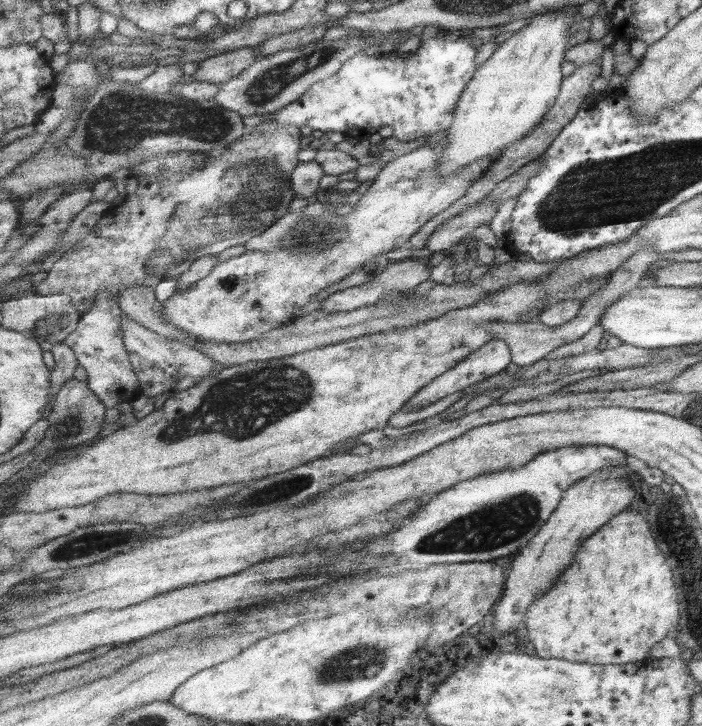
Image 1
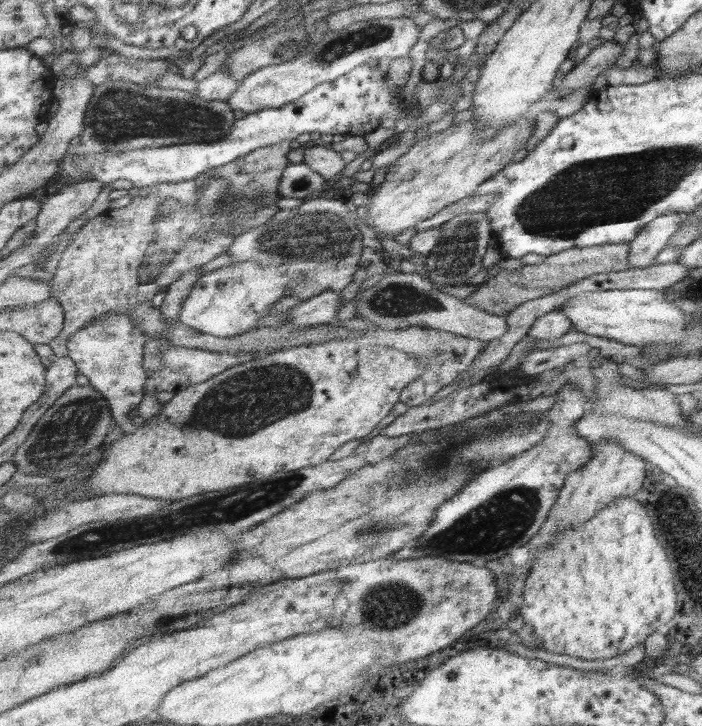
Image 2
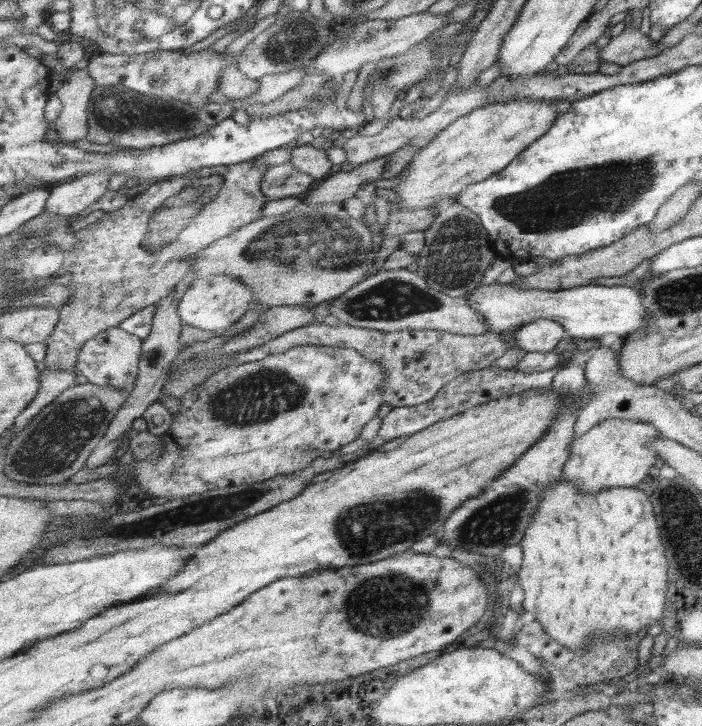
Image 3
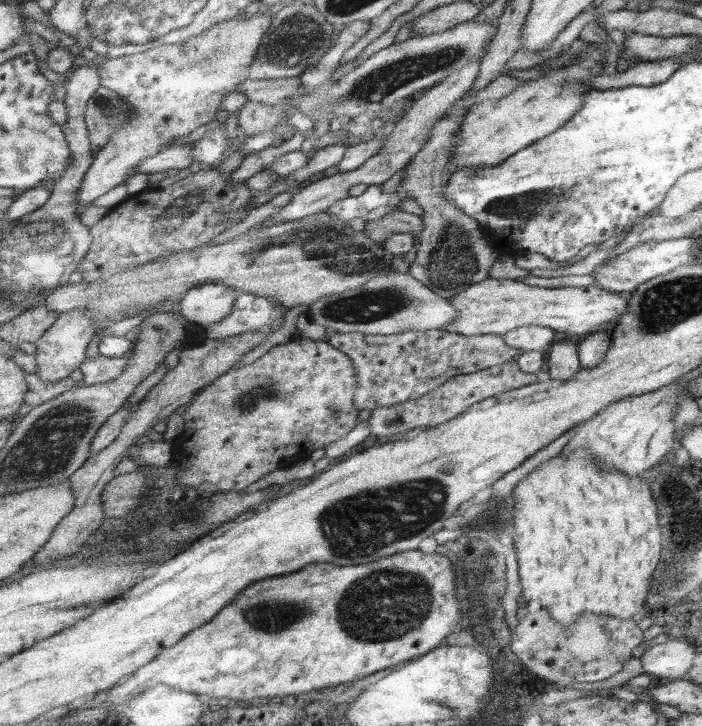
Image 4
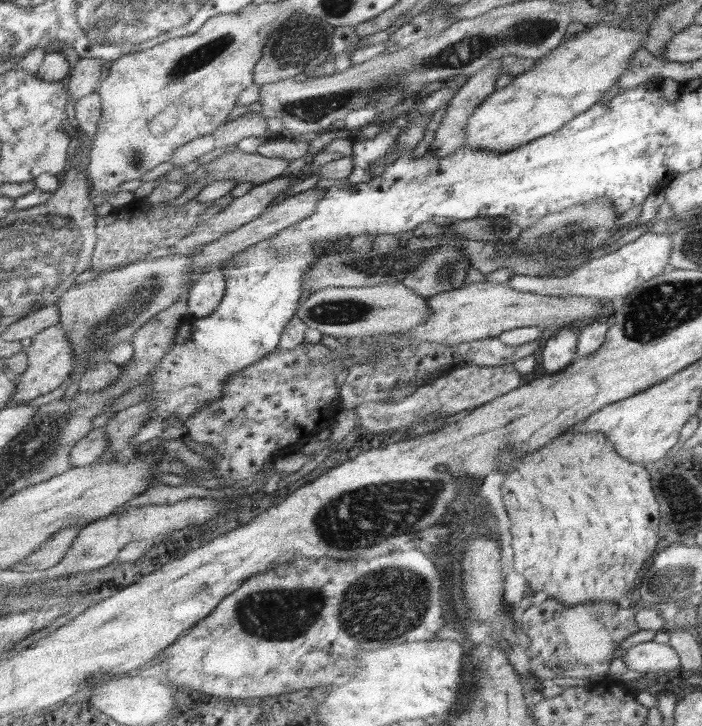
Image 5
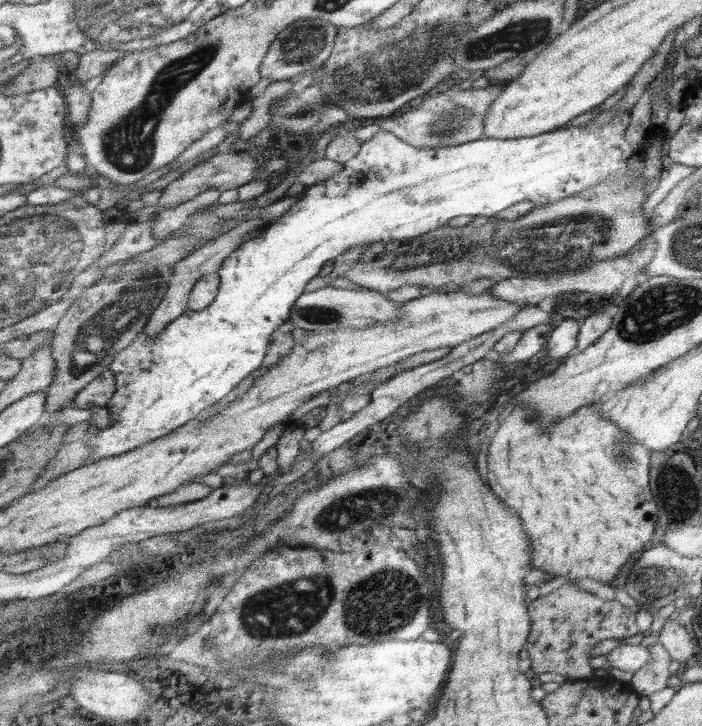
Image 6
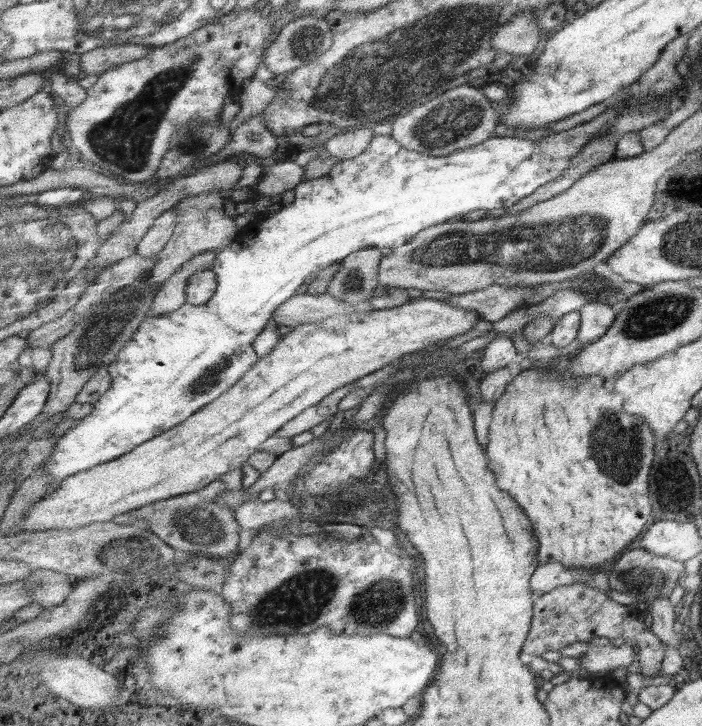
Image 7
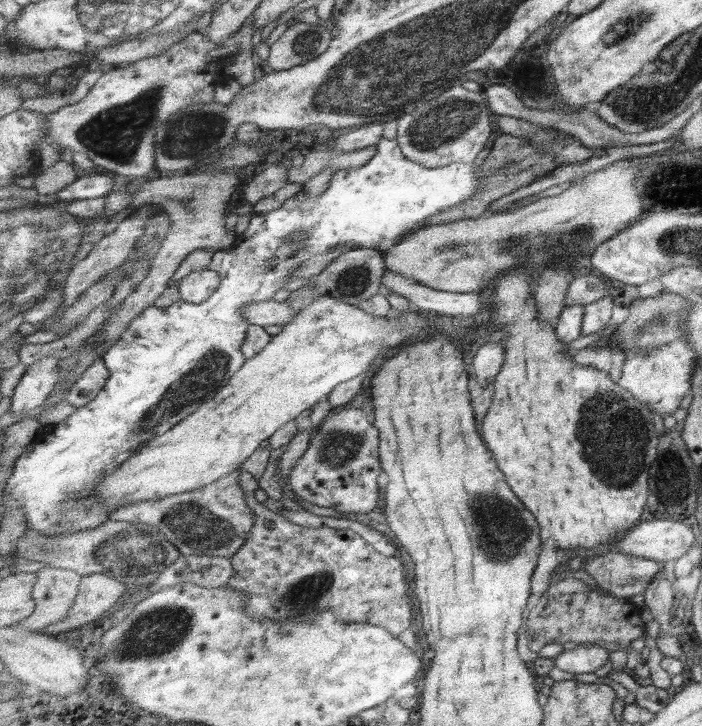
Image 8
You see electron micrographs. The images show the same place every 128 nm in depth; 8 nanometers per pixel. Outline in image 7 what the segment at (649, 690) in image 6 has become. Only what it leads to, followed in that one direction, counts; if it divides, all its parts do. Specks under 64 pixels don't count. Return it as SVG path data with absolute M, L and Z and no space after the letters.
M577 582L555 588L544 595L536 595L532 629L524 644L524 651L532 656L545 652L559 652L571 644L587 643L594 638L608 638L613 642L635 641L637 643L640 673L643 676L659 676L663 660L663 644L648 623L641 622L642 613L629 605L611 600L606 592Z

